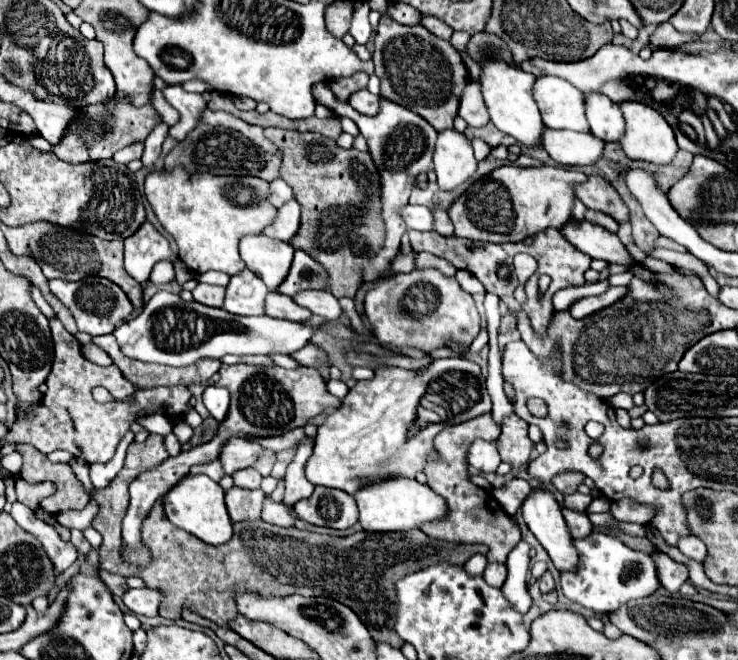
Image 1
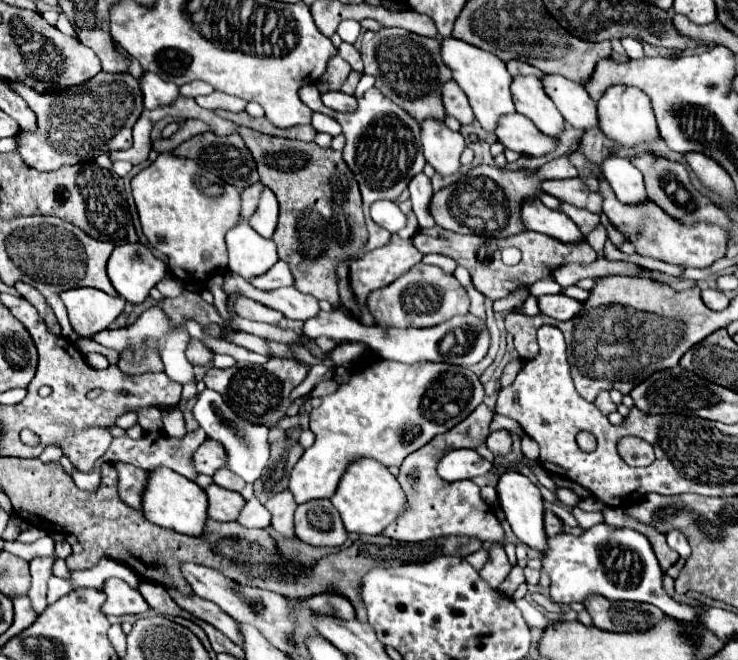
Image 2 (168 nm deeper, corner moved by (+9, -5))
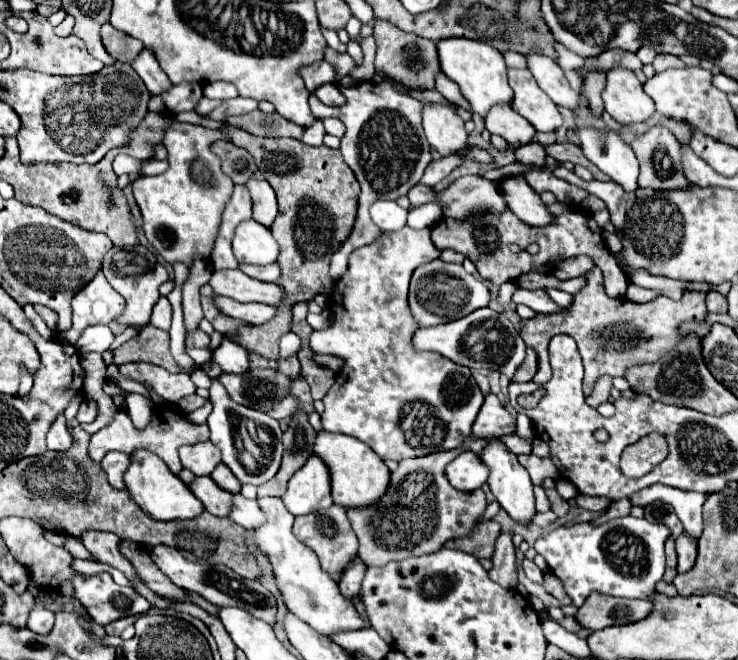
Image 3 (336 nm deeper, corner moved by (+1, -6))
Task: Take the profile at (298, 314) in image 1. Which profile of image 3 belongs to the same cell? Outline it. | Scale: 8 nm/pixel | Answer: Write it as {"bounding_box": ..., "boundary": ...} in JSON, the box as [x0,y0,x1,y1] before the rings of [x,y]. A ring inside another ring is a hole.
{"bounding_box":[214,296,276,324],"boundary":[[[214,296],[214,304],[226,316],[244,320],[248,324],[264,324],[276,316],[276,308],[268,304],[242,304],[232,298],[224,298],[224,296]]]}

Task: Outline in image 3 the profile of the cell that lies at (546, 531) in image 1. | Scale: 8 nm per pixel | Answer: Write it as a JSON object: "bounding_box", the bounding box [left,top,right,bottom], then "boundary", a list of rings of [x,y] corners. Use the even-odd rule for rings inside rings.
{"bounding_box":[480,440,536,526],"boundary":[[[490,440],[490,444],[484,448],[484,452],[480,454],[480,458],[484,460],[486,466],[490,466],[490,476],[488,476],[488,484],[490,490],[494,494],[494,498],[500,502],[500,506],[510,514],[510,518],[522,526],[528,526],[536,514],[534,508],[534,484],[526,472],[526,468],[518,462],[516,454],[512,454],[506,444],[502,440]]]}

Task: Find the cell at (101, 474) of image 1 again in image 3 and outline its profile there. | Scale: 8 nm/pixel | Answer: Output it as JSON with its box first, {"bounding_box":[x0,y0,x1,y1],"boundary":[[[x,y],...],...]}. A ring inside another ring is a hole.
{"bounding_box":[88,406,210,474],"boundary":[[[156,406],[154,408],[154,414],[152,414],[152,420],[150,424],[144,428],[144,430],[136,430],[130,422],[130,416],[120,410],[116,416],[114,416],[114,422],[102,430],[98,430],[96,434],[90,436],[90,446],[88,446],[88,456],[92,458],[92,462],[100,464],[100,460],[104,458],[106,452],[110,450],[122,450],[124,454],[134,454],[136,450],[148,450],[148,452],[154,452],[158,454],[166,464],[168,468],[174,472],[174,474],[180,474],[182,472],[182,462],[180,462],[180,456],[178,456],[178,448],[180,446],[188,446],[188,444],[198,444],[204,440],[208,440],[210,434],[209,427],[206,424],[190,424],[176,408],[166,408],[166,406]]]}

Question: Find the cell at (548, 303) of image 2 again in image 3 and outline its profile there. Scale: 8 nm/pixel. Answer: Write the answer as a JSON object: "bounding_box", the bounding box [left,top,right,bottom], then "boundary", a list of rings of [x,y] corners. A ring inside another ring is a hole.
{"bounding_box":[512,288,566,314],"boundary":[[[518,288],[512,296],[512,300],[516,304],[526,304],[528,308],[532,308],[538,314],[554,314],[554,312],[564,312],[566,308],[558,306],[546,290],[522,290]]]}

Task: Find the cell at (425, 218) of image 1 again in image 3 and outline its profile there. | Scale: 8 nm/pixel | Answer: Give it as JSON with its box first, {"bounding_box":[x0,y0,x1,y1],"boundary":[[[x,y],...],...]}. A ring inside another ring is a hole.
{"bounding_box":[370,200,408,232],"boundary":[[[376,200],[370,208],[372,220],[384,230],[384,232],[394,232],[406,226],[406,214],[408,210],[400,208],[392,200]]]}

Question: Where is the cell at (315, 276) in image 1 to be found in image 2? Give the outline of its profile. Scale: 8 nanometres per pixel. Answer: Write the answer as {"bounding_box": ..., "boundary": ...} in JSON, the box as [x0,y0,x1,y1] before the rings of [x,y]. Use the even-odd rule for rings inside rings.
{"bounding_box":[250,261,294,291],"boundary":[[[278,261],[272,269],[268,269],[268,273],[264,273],[264,277],[254,277],[250,283],[258,289],[272,291],[272,289],[294,285],[294,277],[292,277],[288,265],[284,261]]]}

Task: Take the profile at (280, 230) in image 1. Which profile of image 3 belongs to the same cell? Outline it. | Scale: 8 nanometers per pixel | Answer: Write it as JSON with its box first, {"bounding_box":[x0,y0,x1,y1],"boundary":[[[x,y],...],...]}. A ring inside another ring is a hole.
{"bounding_box":[248,180,278,228],"boundary":[[[250,180],[248,190],[252,194],[252,202],[254,202],[254,220],[264,224],[266,228],[272,226],[276,214],[278,214],[278,204],[276,204],[276,194],[272,190],[272,186],[266,180]]]}

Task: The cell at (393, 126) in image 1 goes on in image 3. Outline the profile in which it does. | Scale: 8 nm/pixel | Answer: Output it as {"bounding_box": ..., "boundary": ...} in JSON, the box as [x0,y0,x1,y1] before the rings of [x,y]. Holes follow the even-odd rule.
{"bounding_box":[308,82,432,280],"boundary":[[[362,82],[352,88],[344,88],[344,86],[338,86],[338,88],[346,94],[348,102],[344,106],[338,106],[338,108],[324,106],[322,102],[318,102],[314,92],[308,98],[312,114],[316,114],[316,118],[334,116],[344,122],[346,134],[342,136],[340,150],[342,150],[344,162],[352,168],[352,172],[356,174],[356,178],[362,186],[354,230],[352,230],[350,238],[344,242],[344,246],[332,256],[330,276],[334,280],[344,276],[344,272],[348,270],[348,256],[356,248],[376,242],[380,238],[382,230],[372,222],[370,206],[380,198],[396,200],[400,196],[406,196],[408,190],[420,182],[426,166],[432,162],[430,146],[428,146],[428,140],[424,138],[424,130],[422,130],[424,104],[420,100],[394,90],[392,84],[388,84],[388,82],[382,82],[382,84]]]}

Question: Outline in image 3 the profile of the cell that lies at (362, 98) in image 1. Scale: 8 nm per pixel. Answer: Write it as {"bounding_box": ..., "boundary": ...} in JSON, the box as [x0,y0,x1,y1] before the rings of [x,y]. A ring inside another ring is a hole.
{"bounding_box":[316,84,346,106],"boundary":[[[322,84],[322,86],[318,86],[316,88],[316,96],[326,106],[344,106],[344,102],[346,102],[346,96],[340,92],[340,88],[336,84]]]}

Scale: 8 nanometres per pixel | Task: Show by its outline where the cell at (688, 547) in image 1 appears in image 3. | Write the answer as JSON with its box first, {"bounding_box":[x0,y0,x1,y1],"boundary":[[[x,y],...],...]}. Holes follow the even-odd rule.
{"bounding_box":[630,486,706,540],"boundary":[[[650,486],[630,498],[630,502],[634,506],[646,506],[646,502],[654,502],[654,500],[672,504],[676,516],[684,524],[684,534],[692,536],[692,540],[700,538],[700,534],[702,534],[702,504],[706,500],[704,494],[682,492],[678,488],[668,488],[668,486]]]}

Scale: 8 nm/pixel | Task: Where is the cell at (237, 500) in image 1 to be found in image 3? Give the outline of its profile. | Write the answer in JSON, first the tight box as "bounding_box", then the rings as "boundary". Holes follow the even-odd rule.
{"bounding_box":[190,476,234,516],"boundary":[[[200,476],[190,484],[190,490],[204,502],[206,512],[214,516],[230,516],[234,494],[222,490],[210,476]]]}

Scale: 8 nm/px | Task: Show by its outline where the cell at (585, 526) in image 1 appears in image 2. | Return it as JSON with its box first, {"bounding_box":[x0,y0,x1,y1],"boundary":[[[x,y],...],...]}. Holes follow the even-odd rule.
{"bounding_box":[544,509,562,537],"boundary":[[[548,509],[544,513],[544,531],[546,531],[548,537],[554,537],[556,533],[562,531],[562,521],[552,511],[548,511]]]}

